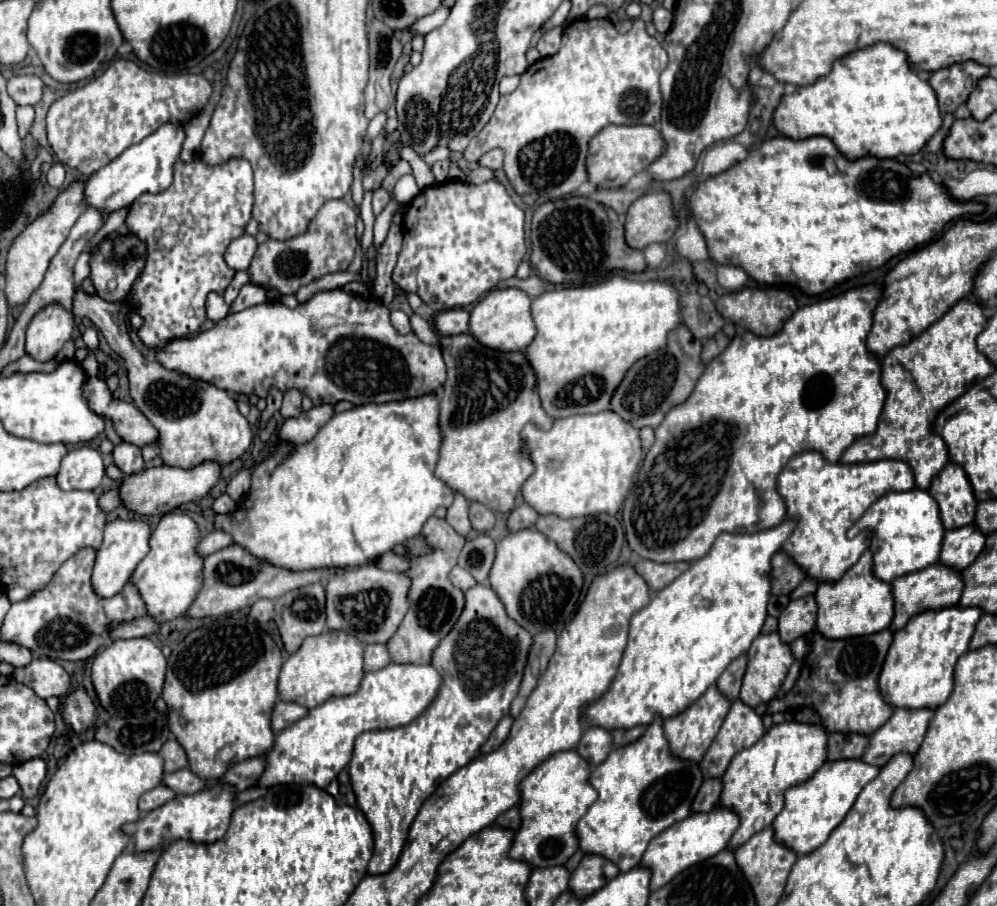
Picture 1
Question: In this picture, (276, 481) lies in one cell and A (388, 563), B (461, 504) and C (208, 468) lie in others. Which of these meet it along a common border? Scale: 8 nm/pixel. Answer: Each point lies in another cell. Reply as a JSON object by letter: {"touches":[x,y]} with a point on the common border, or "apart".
{"A":{"touches":[381,554]},"B":{"touches":[451,502]},"C":"apart"}

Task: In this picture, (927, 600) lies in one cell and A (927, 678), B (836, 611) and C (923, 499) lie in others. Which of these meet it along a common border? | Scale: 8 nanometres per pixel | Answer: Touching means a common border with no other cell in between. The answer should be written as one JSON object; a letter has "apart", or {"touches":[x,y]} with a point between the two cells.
{"A":{"touches":[924,611]},"B":{"touches":[893,604]},"C":{"touches":[914,571]}}

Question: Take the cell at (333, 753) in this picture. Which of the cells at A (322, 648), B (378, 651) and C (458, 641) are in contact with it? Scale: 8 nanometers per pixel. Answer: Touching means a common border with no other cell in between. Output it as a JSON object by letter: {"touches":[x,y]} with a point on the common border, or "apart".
{"A":{"touches":[340,695]},"B":{"touches":[377,669]},"C":{"touches":[406,723]}}

